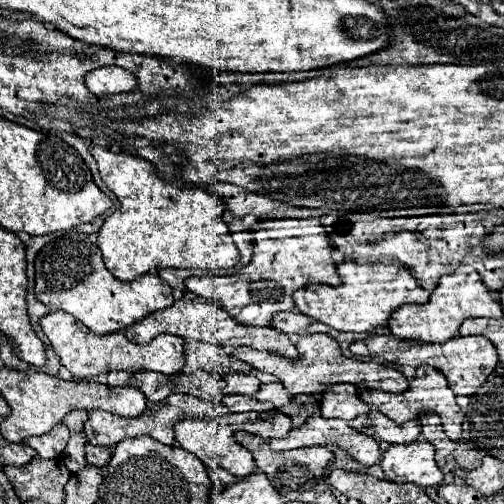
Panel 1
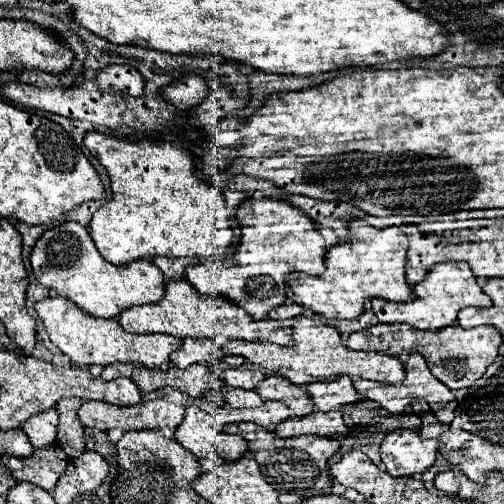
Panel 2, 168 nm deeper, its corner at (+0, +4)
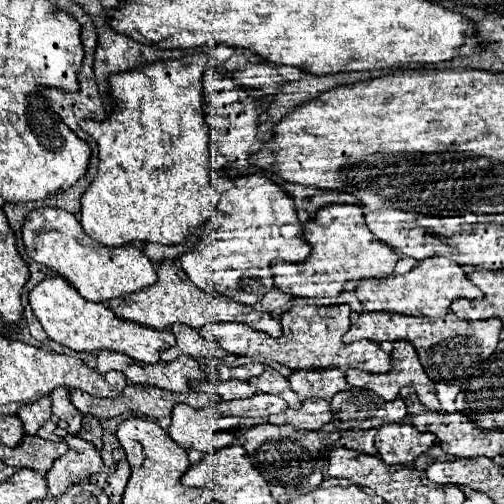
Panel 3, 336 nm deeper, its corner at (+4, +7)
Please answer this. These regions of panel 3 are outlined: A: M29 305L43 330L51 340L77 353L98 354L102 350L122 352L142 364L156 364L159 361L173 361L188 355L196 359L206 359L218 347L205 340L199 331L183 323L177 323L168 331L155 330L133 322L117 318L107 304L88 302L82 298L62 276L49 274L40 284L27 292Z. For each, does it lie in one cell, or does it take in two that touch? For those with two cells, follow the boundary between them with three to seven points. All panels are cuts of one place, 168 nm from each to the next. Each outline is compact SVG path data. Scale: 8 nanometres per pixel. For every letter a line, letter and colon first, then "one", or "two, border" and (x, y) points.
A: two, border (170, 329), (176, 339), (175, 343), (171, 347), (167, 347), (160, 354), (160, 360)

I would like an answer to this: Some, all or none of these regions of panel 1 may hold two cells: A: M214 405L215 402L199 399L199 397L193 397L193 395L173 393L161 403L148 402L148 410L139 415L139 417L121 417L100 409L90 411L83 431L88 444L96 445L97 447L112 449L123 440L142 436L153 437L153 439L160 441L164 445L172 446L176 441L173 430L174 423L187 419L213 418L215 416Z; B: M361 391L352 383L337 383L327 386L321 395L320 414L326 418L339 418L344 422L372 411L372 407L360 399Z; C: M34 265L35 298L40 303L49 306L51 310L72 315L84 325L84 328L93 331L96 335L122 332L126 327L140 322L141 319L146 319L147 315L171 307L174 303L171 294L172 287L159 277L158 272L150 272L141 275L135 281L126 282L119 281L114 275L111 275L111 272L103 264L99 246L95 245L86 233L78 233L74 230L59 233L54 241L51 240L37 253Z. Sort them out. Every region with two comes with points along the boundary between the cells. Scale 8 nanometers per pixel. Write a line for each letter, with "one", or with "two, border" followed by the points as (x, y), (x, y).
A: one
B: one
C: one

